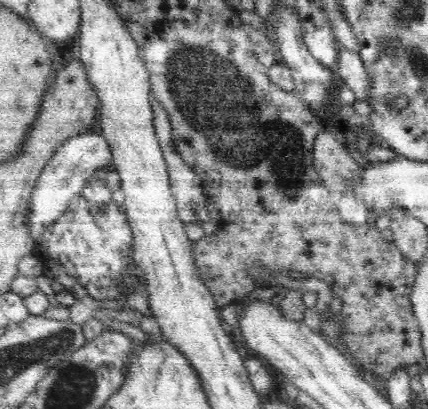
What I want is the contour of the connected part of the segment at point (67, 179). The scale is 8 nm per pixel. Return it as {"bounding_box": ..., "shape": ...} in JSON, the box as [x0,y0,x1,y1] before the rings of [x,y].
{"bounding_box":[28,130,112,243],"shape":[[[98,130],[87,131],[68,137],[45,164],[37,183],[30,195],[30,208],[28,213],[29,234],[36,243],[39,243],[43,233],[49,225],[67,211],[71,200],[82,193],[86,182],[92,177],[93,172],[99,167],[107,168],[109,159],[112,160],[109,144]]]}

